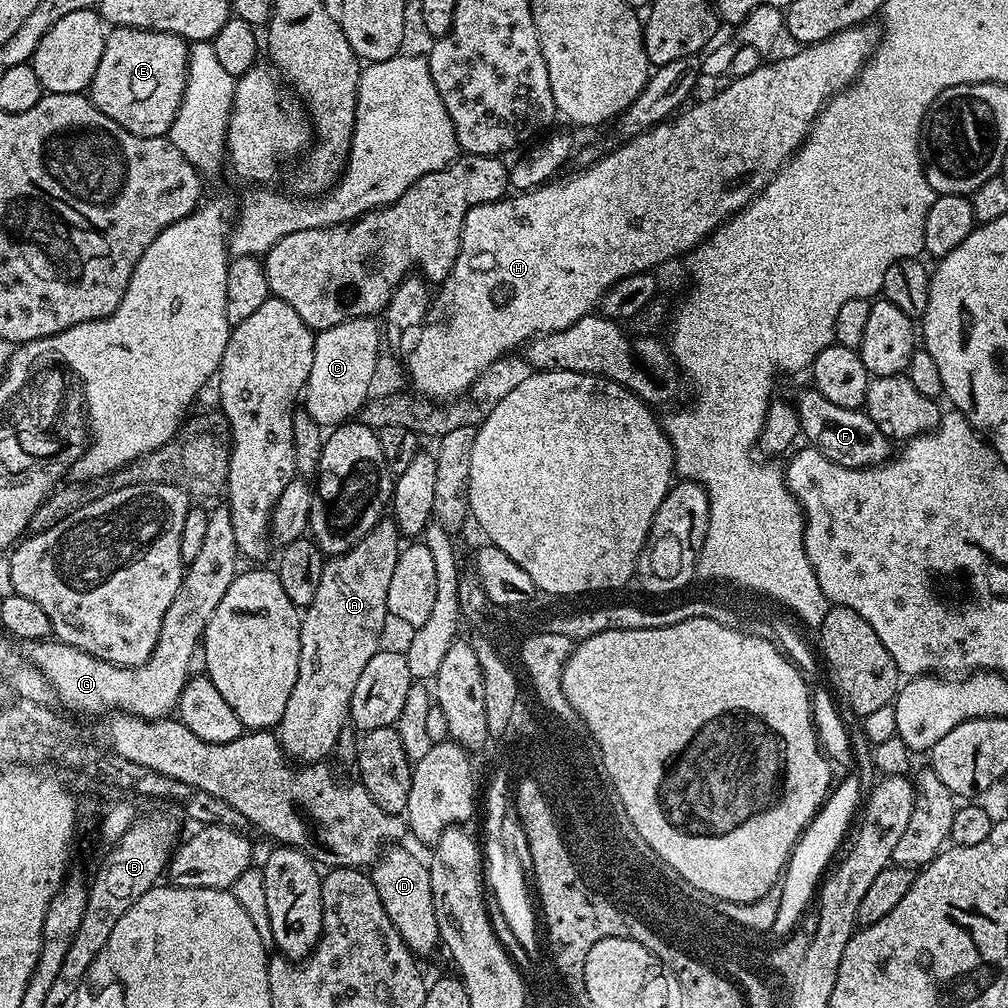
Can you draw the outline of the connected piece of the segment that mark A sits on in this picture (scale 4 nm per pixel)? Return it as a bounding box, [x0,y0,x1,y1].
[278,518,402,762]

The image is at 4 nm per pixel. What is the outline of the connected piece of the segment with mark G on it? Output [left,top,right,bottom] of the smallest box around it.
[18,506,238,720]

